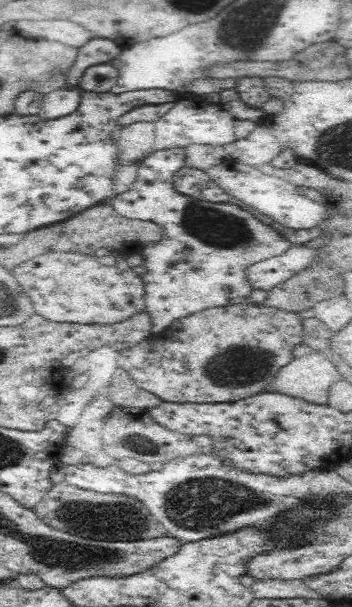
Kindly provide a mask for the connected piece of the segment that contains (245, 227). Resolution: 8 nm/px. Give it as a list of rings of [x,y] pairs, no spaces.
[[[184,148],[153,152],[137,166],[142,169],[143,176],[137,178],[131,189],[116,190],[104,203],[112,206],[116,213],[125,219],[151,221],[165,230],[165,236],[161,241],[146,244],[140,249],[143,257],[138,277],[143,283],[146,311],[153,319],[153,334],[160,334],[180,316],[185,318],[193,313],[200,314],[205,309],[256,299],[257,295],[247,279],[246,270],[252,264],[279,256],[289,250],[292,246],[290,240],[246,207],[238,207],[234,202],[203,202],[191,195],[180,193],[174,186],[174,178],[178,170],[184,166]]]

